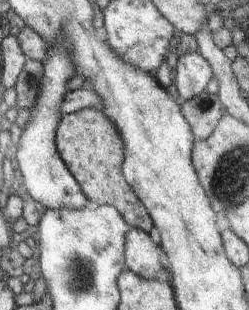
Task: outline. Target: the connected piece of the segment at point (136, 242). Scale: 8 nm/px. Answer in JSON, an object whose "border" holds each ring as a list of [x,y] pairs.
{"border":[[[132,228],[125,242],[125,261],[135,274],[148,280],[170,282],[170,271],[167,271],[160,262],[163,253],[157,239],[148,232]]]}

